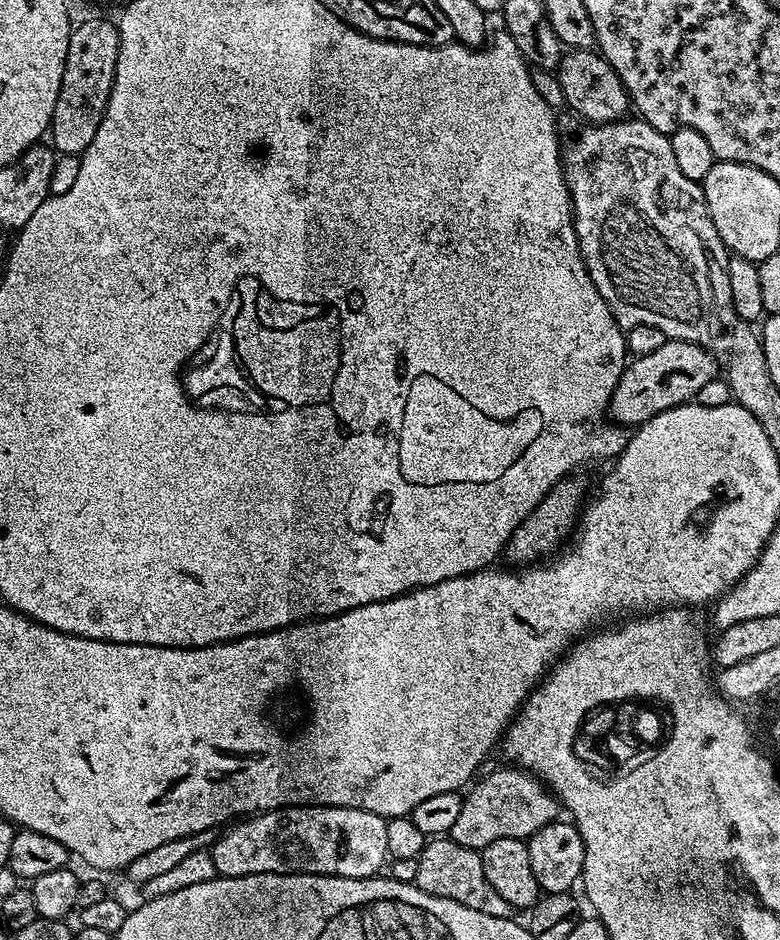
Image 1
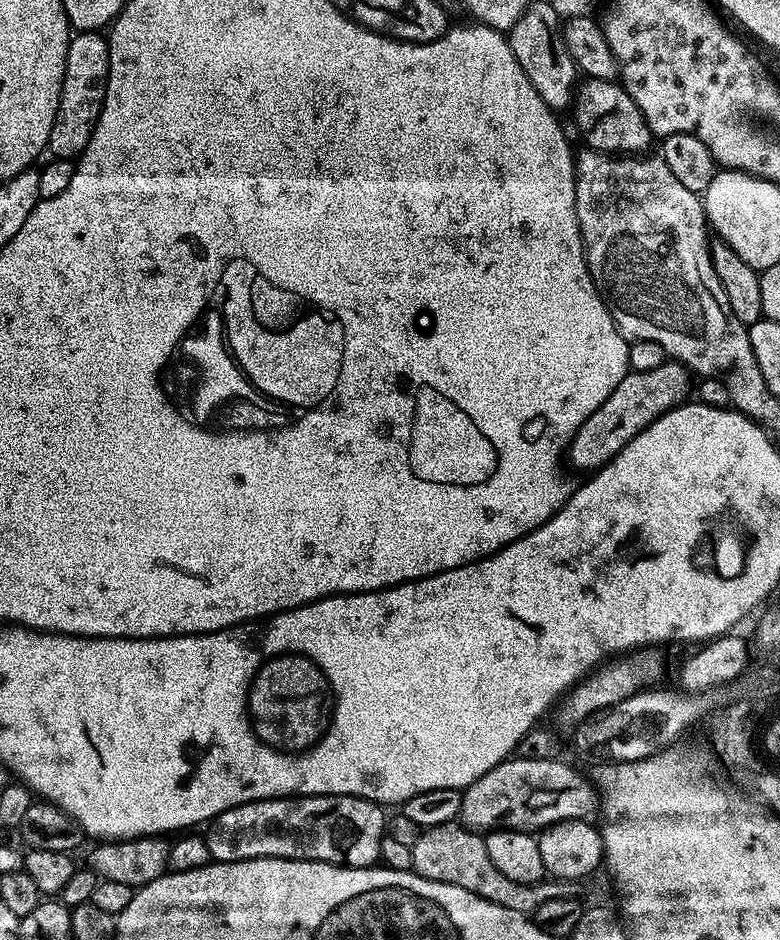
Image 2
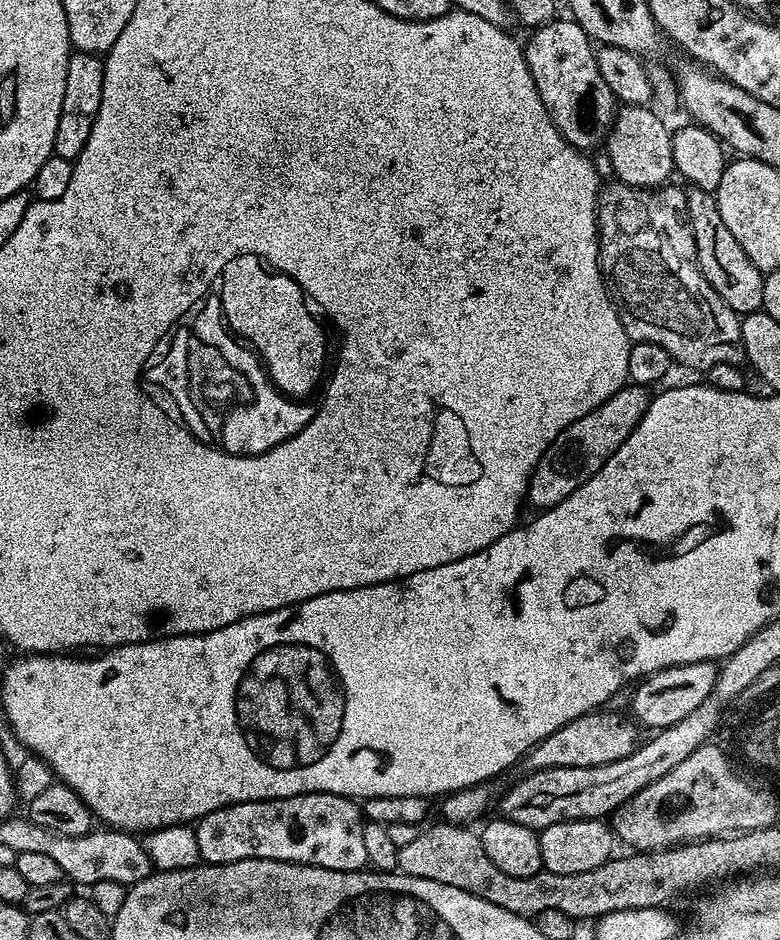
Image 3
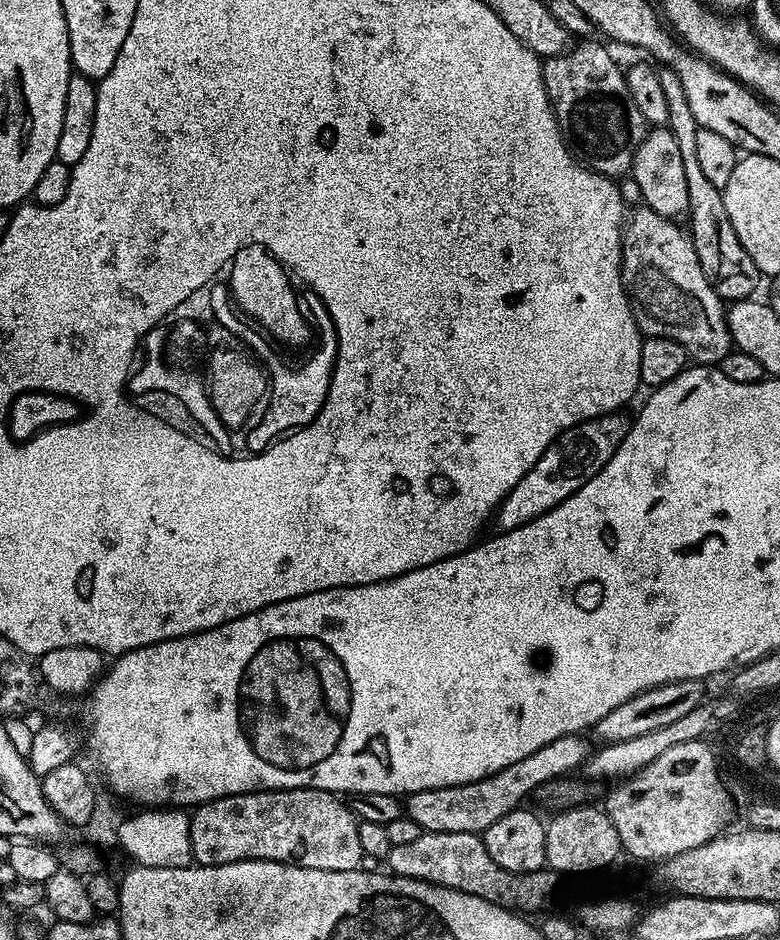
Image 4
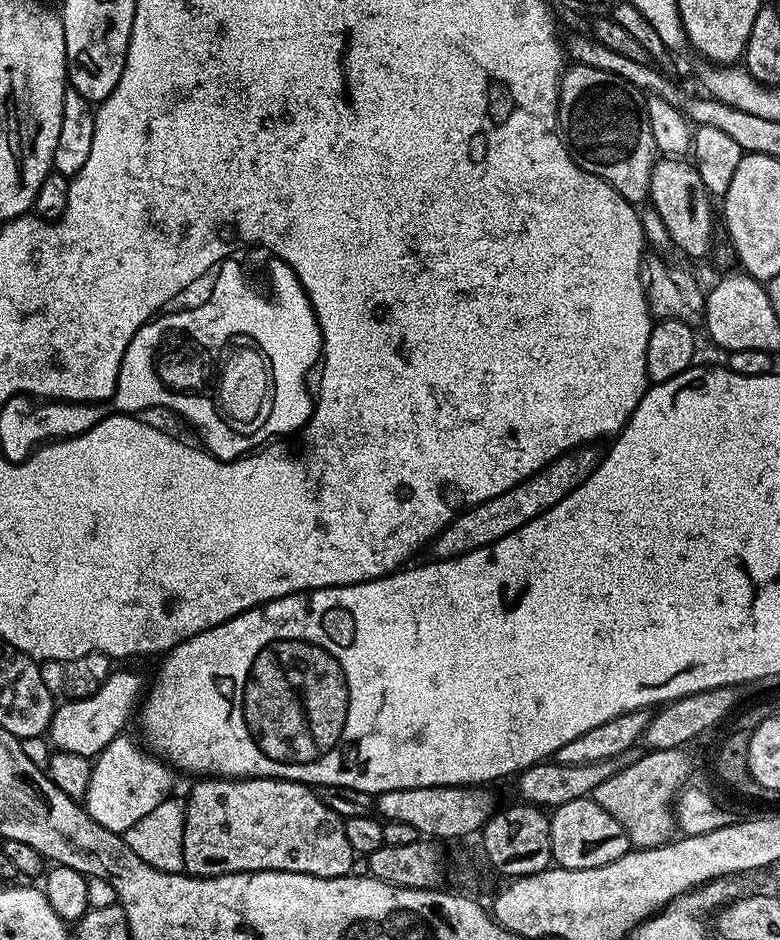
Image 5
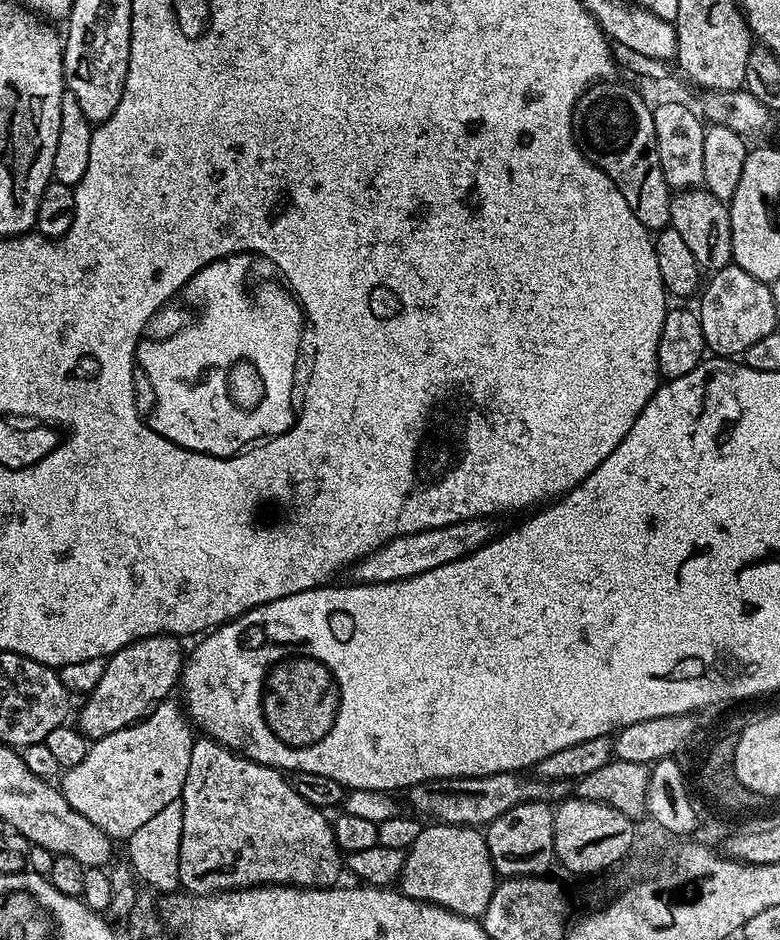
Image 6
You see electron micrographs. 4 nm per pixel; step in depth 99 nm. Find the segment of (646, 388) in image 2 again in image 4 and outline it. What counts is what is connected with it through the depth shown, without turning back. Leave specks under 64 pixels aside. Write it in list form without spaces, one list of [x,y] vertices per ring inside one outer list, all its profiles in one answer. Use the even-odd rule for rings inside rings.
[[[620,410],[607,412],[604,416],[584,420],[560,433],[542,454],[542,458],[534,462],[534,466],[518,482],[518,486],[514,486],[510,494],[506,494],[506,498],[496,509],[494,520],[496,519],[497,529],[509,532],[518,526],[526,526],[526,522],[537,520],[542,514],[554,510],[554,506],[586,486],[586,482],[590,482],[590,478],[594,478],[594,474],[598,474],[602,466],[610,462],[610,458],[614,458],[614,450],[622,446],[622,438],[626,438],[630,423],[629,417],[624,417],[624,414]]]

